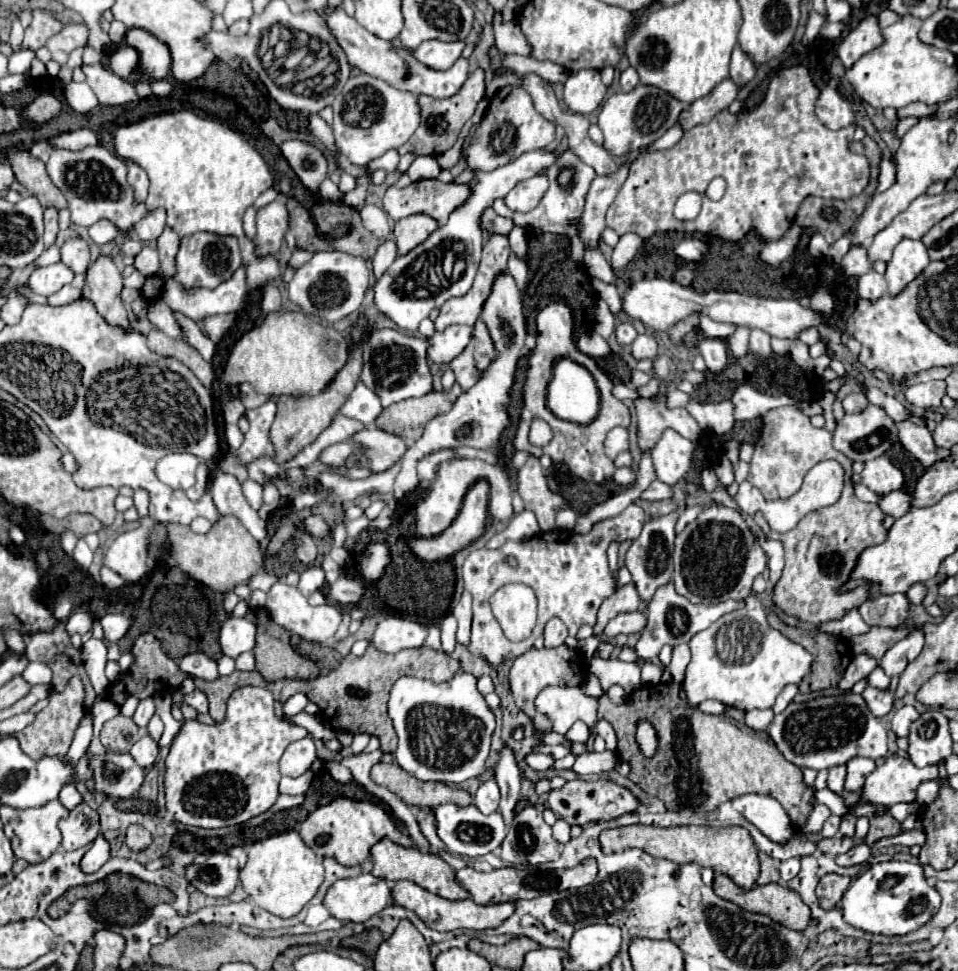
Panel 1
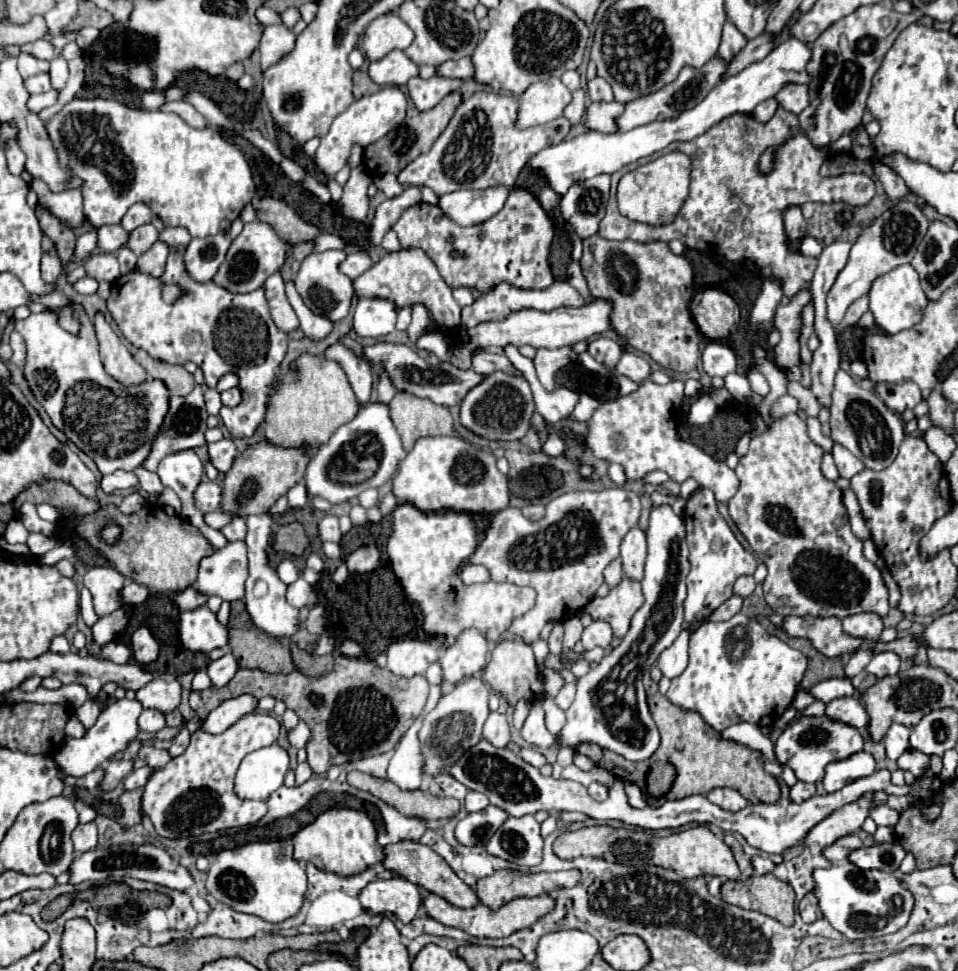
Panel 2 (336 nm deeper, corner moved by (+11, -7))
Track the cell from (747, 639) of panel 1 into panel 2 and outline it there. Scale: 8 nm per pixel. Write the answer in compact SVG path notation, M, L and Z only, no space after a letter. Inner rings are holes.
M736 614L726 622L702 622L690 636L688 668L672 678L666 696L674 706L698 712L718 732L738 722L770 726L792 704L804 672L802 652L770 636L754 618Z

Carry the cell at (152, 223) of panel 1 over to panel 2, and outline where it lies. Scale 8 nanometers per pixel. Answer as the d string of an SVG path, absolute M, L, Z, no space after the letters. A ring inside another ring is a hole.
M144 224L144 226L138 226L136 230L130 232L130 238L128 238L128 248L140 256L144 254L154 242L158 240L158 230L152 226L152 224Z

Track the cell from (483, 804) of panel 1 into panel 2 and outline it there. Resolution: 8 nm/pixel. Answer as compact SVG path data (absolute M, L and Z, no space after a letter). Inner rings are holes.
M472 790L472 792L468 792L468 796L466 796L464 808L466 808L468 812L480 812L480 810L484 810L488 804L490 804L490 802L488 802L488 798L486 798L484 794Z

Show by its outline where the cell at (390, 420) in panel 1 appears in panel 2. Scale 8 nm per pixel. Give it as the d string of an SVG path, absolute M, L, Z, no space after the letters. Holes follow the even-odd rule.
M398 392L390 402L390 420L396 426L402 444L410 450L422 436L452 434L452 416L446 406Z

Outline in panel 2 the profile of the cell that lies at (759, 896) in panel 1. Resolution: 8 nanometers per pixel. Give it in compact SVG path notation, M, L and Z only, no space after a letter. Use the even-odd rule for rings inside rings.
M774 874L766 876L750 876L746 882L734 880L734 882L724 882L720 888L720 896L724 902L746 908L746 910L756 910L762 912L786 926L794 924L794 890L790 884L778 880Z

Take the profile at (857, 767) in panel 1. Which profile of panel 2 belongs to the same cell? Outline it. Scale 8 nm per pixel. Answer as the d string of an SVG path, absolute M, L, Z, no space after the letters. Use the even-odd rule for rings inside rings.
M858 752L852 754L846 760L840 762L830 762L826 766L826 776L824 776L824 790L826 792L836 792L840 788L844 788L846 784L870 776L876 772L876 764L874 758L868 752Z

